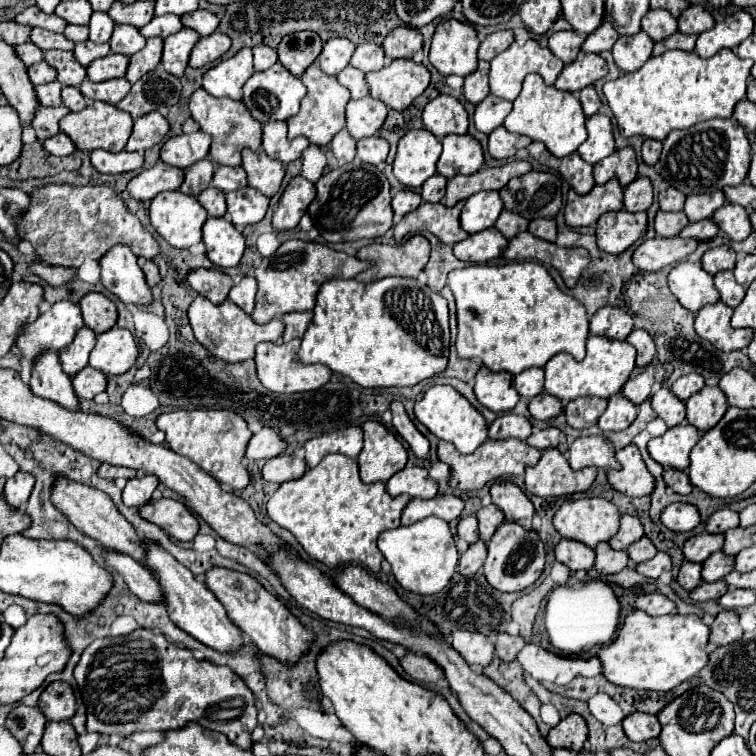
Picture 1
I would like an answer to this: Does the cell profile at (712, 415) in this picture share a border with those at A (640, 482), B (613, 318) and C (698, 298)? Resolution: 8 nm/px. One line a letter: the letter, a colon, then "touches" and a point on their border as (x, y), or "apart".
A: apart
B: apart
C: apart

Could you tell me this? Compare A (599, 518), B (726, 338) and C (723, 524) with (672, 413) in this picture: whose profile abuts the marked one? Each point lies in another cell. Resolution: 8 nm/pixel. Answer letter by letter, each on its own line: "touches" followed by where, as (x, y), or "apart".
A: apart
B: apart
C: apart

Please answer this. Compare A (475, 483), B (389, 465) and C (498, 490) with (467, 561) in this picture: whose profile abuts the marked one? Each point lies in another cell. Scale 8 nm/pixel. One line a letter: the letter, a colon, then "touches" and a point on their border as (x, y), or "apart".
A: apart
B: apart
C: apart

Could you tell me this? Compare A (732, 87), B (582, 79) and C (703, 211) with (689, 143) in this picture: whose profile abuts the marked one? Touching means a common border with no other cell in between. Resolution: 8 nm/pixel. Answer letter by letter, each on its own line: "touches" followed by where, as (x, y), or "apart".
A: touches (696, 123)
B: apart
C: touches (704, 192)

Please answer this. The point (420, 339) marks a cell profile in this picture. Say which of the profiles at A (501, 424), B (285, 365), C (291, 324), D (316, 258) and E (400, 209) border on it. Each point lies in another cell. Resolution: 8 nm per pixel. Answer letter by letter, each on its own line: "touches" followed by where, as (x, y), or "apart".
A: apart
B: touches (312, 363)
C: touches (308, 325)
D: touches (323, 283)
E: apart

